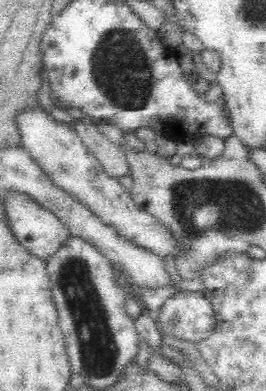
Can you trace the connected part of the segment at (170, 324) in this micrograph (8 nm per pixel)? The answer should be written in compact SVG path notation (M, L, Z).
M179 290L163 304L156 321L161 333L171 332L199 344L216 333L215 318L215 309L203 291Z

